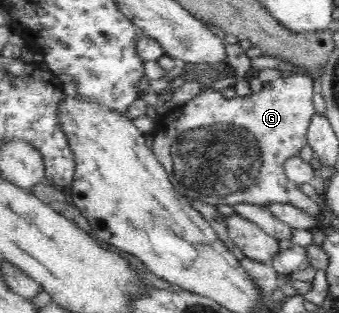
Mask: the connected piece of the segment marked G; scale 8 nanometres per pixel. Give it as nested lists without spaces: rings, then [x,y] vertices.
[[[293,71],[263,87],[260,93],[248,97],[236,95],[233,99],[224,99],[222,93],[206,91],[183,106],[172,107],[167,113],[158,114],[152,151],[169,173],[169,180],[175,189],[188,199],[214,206],[289,203],[321,221],[321,209],[315,198],[306,196],[298,184],[290,182],[283,168],[286,159],[297,156],[298,151],[307,144],[308,129],[315,115],[313,79]]]

